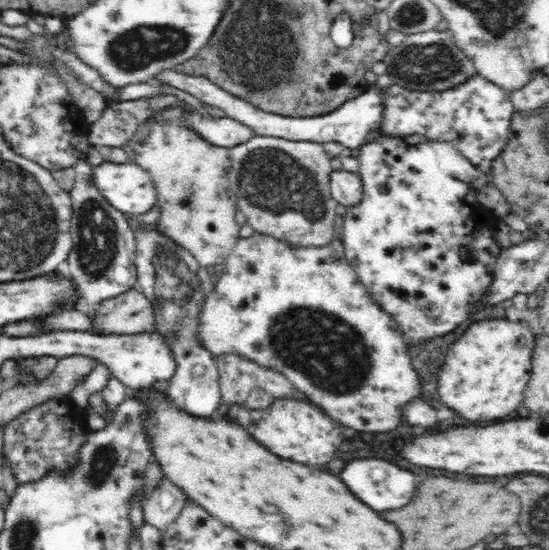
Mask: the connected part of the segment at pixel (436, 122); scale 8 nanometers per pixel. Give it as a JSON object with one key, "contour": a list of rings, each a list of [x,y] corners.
{"contour":[[[479,74],[468,78],[466,82],[441,92],[410,91],[395,83],[384,90],[384,120],[379,130],[381,136],[397,136],[404,139],[410,135],[424,135],[429,140],[443,140],[455,144],[455,148],[484,174],[493,174],[493,161],[509,142],[509,126],[515,114],[510,94],[495,83]]]}

